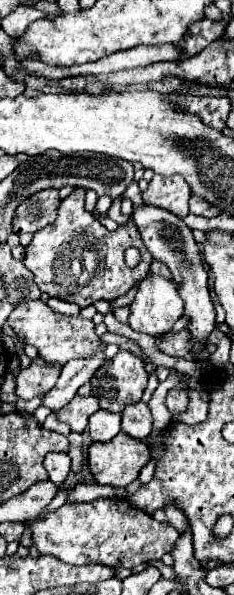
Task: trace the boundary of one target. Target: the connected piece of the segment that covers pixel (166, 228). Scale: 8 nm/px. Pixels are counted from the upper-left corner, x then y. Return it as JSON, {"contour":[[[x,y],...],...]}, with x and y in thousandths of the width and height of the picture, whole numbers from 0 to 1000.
{"contour":[[[615,346],[615,350],[573,353],[564,366],[607,393],[607,403],[624,410],[632,424],[658,430],[658,437],[701,440],[735,457],[735,471],[752,474],[761,491],[786,504],[786,531],[803,534],[795,555],[812,558],[812,578],[821,578],[812,598],[829,598],[829,605],[838,605],[880,588],[889,565],[923,551],[923,518],[915,518],[915,508],[897,497],[889,454],[863,440],[863,424],[821,397],[821,387],[752,360],[726,360],[692,350],[658,350],[658,346]]]}

